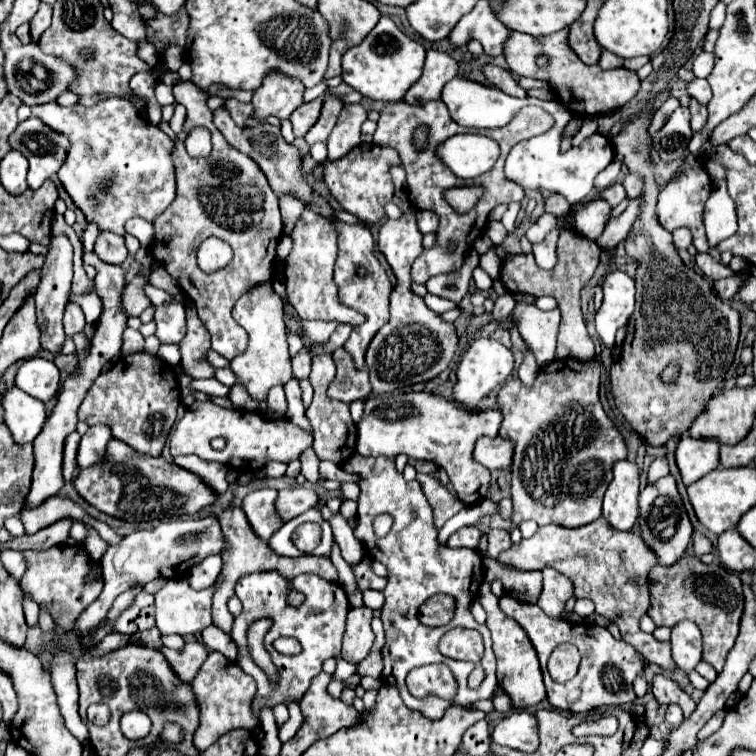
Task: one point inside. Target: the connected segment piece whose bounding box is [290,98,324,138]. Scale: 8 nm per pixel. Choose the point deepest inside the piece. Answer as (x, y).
(303, 118)

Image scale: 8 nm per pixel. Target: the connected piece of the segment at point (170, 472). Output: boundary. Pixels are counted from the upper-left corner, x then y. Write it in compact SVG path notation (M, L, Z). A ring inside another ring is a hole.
M110 440L102 464L94 464L74 478L74 490L100 512L126 520L148 522L170 516L190 516L208 504L214 504L214 492L192 472L168 464L162 456L142 456L120 440Z

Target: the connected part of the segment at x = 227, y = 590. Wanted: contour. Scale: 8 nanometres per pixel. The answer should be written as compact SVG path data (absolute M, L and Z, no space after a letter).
M230 506L226 508L220 516L220 526L222 526L222 534L224 534L224 540L226 540L226 552L222 552L222 560L224 560L224 568L222 568L222 574L218 576L218 590L214 594L214 604L212 604L212 618L214 618L214 624L224 630L224 632L230 632L230 626L232 626L232 614L228 610L228 598L234 594L234 584L238 582L238 578L246 576L246 574L252 574L254 572L267 572L275 570L280 572L282 576L289 580L292 580L294 576L298 574L304 574L304 572L313 572L328 581L337 582L338 572L332 562L326 556L312 556L312 554L304 554L304 556L298 556L298 558L286 558L286 556L278 556L274 554L266 540L260 540L250 524L246 522L246 516L240 508L236 506Z

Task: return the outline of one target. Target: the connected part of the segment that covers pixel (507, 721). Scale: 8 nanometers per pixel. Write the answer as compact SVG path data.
M512 712L504 720L500 720L492 732L492 742L500 746L518 748L524 752L534 752L538 748L538 730L536 730L536 718L526 712Z

